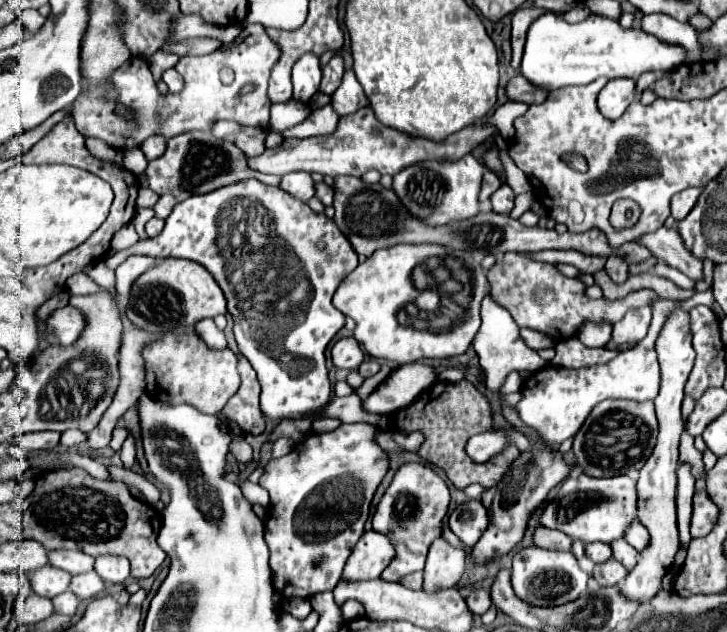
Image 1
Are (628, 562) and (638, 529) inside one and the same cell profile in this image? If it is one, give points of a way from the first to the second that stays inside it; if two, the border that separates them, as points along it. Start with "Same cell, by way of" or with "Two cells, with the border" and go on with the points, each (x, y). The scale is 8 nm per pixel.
Two cells, with the border (624, 539), (629, 544), (631, 544), (633, 548), (636, 548), (640, 553)

